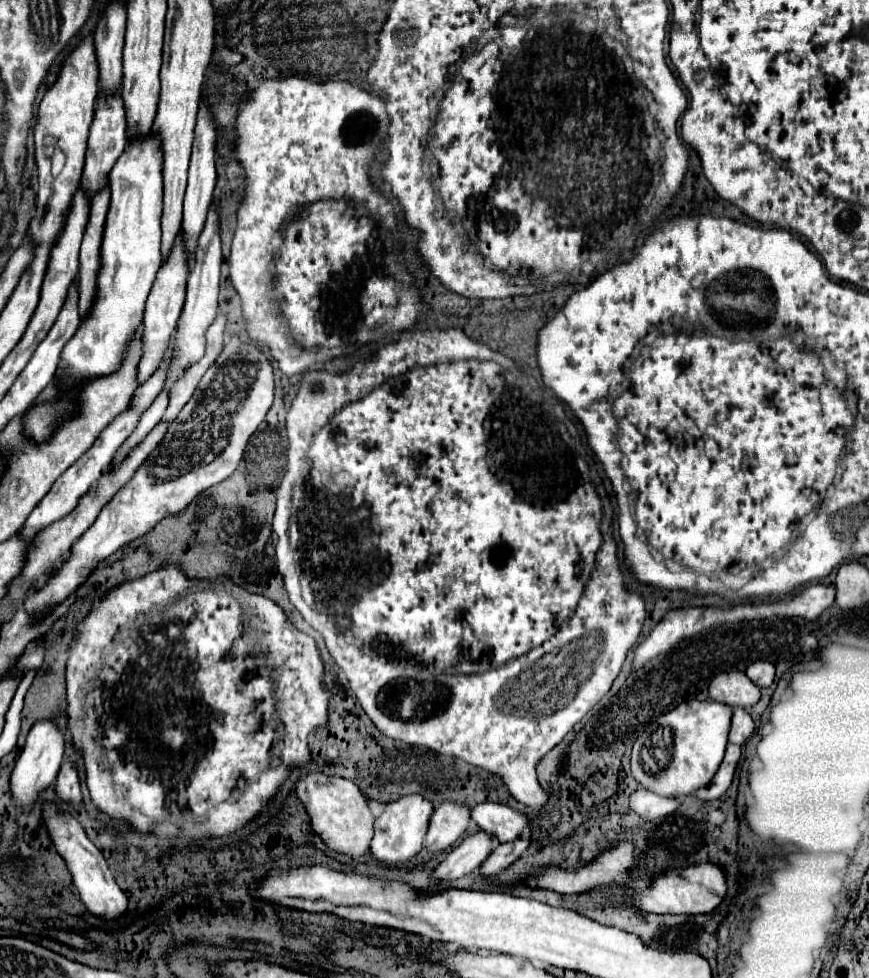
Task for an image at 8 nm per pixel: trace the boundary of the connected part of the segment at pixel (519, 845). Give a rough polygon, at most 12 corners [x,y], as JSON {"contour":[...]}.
{"contour":[[531,836],[499,844],[481,866],[481,876],[495,876],[515,862]]}

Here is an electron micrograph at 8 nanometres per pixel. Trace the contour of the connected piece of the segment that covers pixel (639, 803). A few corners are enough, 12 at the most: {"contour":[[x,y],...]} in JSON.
{"contour":[[645,786],[631,794],[631,810],[645,820],[671,814],[677,798],[659,798]]}

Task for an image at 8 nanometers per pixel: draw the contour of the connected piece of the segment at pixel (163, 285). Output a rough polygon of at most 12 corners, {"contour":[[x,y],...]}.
{"contour":[[177,234],[149,292],[139,384],[171,338],[187,284],[187,250]]}

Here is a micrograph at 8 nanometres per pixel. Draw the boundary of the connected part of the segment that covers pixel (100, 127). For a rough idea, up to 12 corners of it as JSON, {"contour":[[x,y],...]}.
{"contour":[[97,94],[83,190],[93,198],[125,148],[125,106]]}

